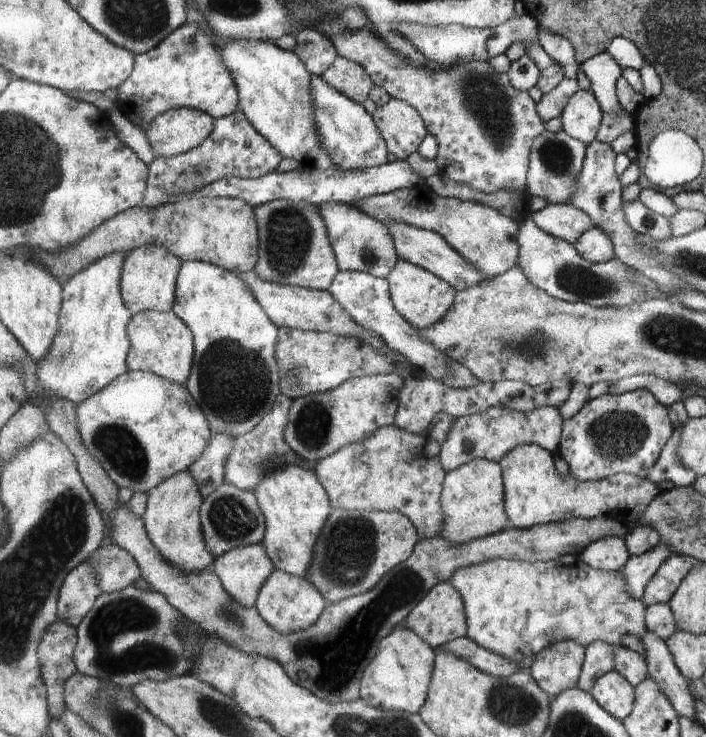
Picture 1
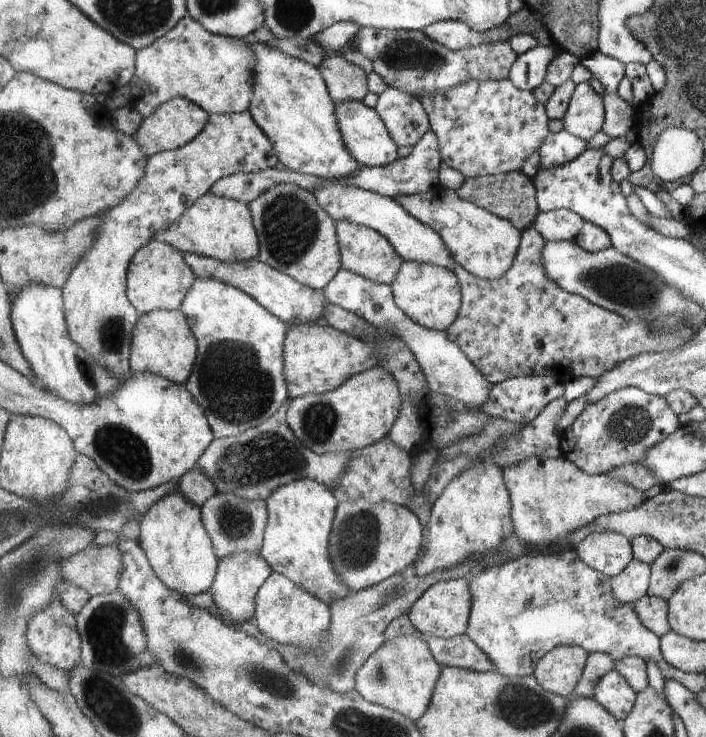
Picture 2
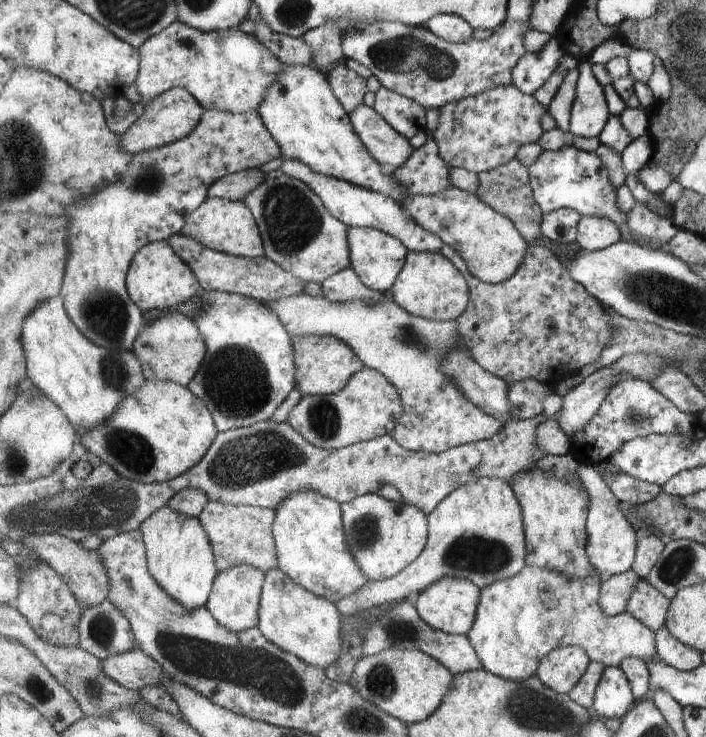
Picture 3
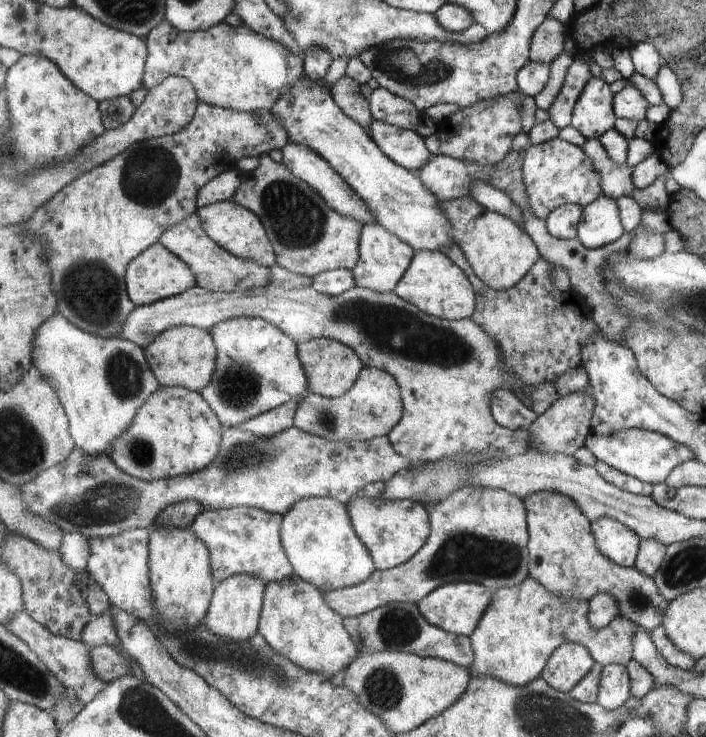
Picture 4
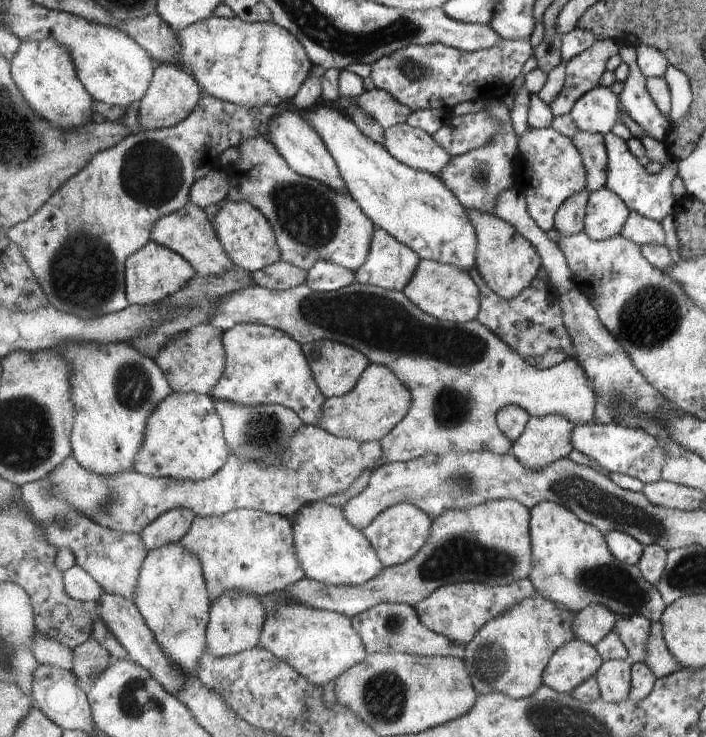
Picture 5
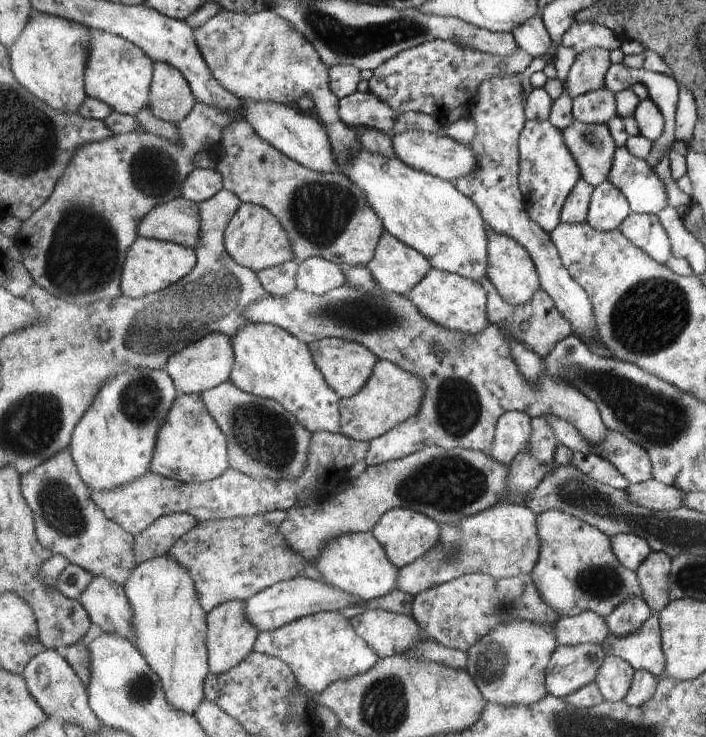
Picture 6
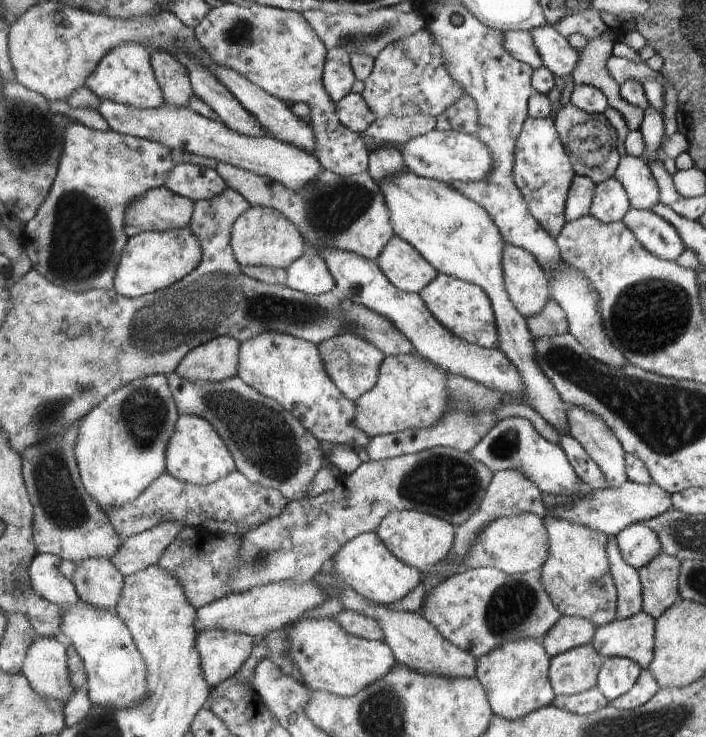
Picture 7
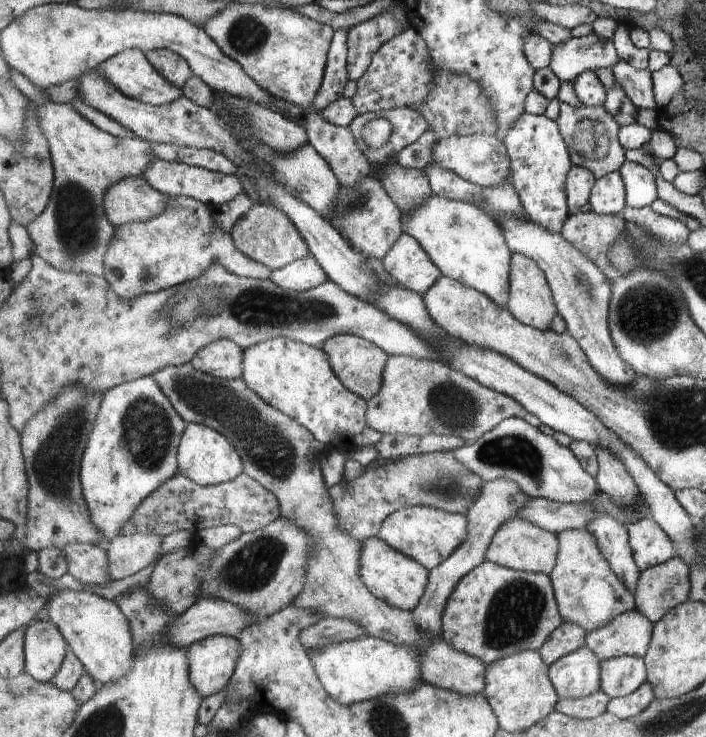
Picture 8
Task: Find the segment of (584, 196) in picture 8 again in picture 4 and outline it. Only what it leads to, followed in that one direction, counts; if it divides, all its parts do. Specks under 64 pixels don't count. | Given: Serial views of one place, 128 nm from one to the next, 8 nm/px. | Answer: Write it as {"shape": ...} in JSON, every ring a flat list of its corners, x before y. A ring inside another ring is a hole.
{"shape":[[565,204,547,218,547,228,556,238,578,239,578,230,584,214,585,207,579,204]]}

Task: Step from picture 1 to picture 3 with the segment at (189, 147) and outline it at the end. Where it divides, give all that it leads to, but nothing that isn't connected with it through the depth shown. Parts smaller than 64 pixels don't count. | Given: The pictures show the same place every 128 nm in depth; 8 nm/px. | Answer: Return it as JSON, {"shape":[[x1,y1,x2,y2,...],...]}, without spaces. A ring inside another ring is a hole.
{"shape":[[186,88,171,89,144,105,144,113,141,118,122,135,122,149,136,155,172,145,187,138,197,128,204,112,204,106,201,106,201,103,197,102,197,99]]}

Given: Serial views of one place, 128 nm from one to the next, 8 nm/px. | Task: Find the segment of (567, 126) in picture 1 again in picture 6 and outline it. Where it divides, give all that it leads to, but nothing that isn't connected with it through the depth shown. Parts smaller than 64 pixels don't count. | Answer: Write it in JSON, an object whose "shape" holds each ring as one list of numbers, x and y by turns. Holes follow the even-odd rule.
{"shape":[[599,89,573,99,574,118,590,125,607,125,618,115,616,94]]}

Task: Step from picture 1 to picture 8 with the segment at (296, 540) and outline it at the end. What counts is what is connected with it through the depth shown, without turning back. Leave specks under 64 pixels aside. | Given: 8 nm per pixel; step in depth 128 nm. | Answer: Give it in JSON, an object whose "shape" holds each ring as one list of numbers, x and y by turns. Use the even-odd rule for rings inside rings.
{"shape":[[371,537,364,542,360,558,360,575,365,586,377,598,398,609,413,611,424,597,430,570,421,566,416,560,405,556,401,551,395,550,382,538]]}

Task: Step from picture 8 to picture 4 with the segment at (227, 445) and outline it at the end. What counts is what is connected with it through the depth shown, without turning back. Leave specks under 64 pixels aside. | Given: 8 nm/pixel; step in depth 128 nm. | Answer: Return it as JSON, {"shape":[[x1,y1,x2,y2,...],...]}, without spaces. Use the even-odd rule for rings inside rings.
{"shape":[[162,386,141,405,130,429,114,440,111,457,121,470,142,481,193,474,216,460,224,428,200,392,182,386]]}

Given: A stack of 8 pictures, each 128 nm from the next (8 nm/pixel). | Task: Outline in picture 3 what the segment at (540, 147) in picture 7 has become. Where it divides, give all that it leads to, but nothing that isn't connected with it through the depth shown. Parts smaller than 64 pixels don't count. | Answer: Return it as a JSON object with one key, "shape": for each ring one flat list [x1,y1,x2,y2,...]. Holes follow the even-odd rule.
{"shape":[[576,146,557,152,544,150,539,160,529,168,534,197,544,213,555,212,556,210,567,207,580,212,583,217,599,217,610,220,619,227,621,231,621,241,641,246,641,244,638,244,634,239,632,232,627,228,627,216,621,212,620,206,618,205,616,186,613,184,612,178,610,177,610,170,606,162,601,158,601,155,578,149]]}

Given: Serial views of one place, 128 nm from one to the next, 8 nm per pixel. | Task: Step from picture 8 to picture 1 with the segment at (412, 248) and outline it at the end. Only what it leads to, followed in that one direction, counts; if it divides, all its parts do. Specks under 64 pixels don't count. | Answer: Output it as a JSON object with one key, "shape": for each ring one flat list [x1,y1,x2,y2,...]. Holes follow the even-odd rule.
{"shape":[[333,201,320,204,318,207,327,227,340,270,361,271,387,279,400,261,396,240,392,237,388,226,353,205]]}

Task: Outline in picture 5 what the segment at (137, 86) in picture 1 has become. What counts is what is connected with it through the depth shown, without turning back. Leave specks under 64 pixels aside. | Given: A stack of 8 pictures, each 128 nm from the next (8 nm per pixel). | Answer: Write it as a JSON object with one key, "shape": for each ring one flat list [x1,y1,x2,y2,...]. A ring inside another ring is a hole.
{"shape":[[237,16,212,17,182,29,178,34,185,44,185,48,181,48,181,62,189,66,197,85,205,90,205,96,215,96,224,102,248,108,291,105,294,99,300,97,300,91,309,76,313,76,315,64,311,62,301,40,272,20,247,23]]}

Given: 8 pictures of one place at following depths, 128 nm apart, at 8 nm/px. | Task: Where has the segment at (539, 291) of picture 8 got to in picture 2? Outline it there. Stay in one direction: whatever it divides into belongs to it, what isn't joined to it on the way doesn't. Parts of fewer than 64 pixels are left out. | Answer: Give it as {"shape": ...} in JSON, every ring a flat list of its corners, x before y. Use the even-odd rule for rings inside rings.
{"shape":[[441,184,424,193,400,194,395,200,417,220,433,227,444,238,456,262,471,274,485,280,495,280,504,277,512,269,517,253,520,252,523,232,509,219,497,216,477,206,477,203,467,202,454,190]]}

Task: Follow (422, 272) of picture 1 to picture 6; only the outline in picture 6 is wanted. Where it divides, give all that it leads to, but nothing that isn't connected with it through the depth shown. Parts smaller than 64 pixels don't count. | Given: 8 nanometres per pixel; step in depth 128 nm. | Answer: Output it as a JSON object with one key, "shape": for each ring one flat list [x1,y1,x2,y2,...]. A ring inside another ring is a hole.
{"shape":[[432,268,407,297,425,317,455,332,477,334,491,324,488,317,488,294,485,287,479,281,457,273]]}

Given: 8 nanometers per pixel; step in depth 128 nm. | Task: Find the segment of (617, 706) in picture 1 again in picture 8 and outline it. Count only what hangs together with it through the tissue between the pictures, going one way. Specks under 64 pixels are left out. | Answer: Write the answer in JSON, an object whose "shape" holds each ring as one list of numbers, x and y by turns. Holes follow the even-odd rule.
{"shape":[[621,655,602,663,602,690,611,699,632,693,645,680,647,667,643,658]]}

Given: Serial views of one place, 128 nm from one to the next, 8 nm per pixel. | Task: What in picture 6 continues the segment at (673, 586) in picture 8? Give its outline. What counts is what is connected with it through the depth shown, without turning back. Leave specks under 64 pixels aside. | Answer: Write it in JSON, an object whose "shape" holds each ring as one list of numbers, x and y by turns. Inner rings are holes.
{"shape":[[652,551,635,571,641,598,657,615,668,604,668,574,671,558,661,551]]}

